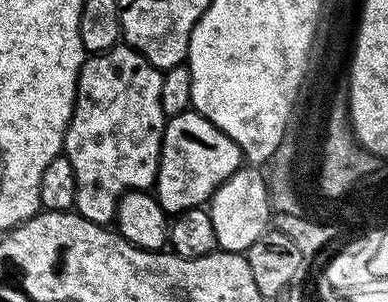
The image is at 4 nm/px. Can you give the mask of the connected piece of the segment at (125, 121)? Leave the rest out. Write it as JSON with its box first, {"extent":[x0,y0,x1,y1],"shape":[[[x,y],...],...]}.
{"extent":[62,42,166,225],"shape":[[[123,42],[109,52],[97,52],[85,59],[62,153],[74,169],[74,210],[82,218],[111,225],[122,196],[155,185],[166,123],[162,110],[163,81],[161,69]]]}

